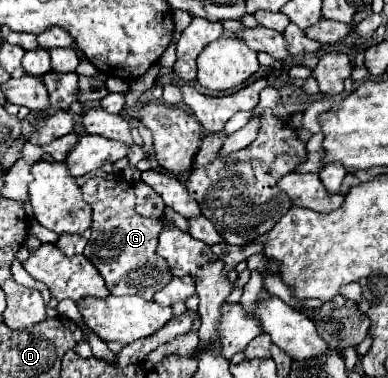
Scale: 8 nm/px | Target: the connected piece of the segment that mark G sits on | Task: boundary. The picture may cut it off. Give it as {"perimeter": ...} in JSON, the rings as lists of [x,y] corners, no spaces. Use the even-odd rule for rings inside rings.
{"perimeter":[[[90,176],[82,186],[82,194],[94,210],[92,236],[84,248],[84,256],[102,274],[110,294],[138,294],[146,300],[152,300],[152,296],[172,280],[168,262],[156,254],[158,230],[162,230],[162,222],[136,214],[134,186],[122,176],[116,176],[114,180]]]}

